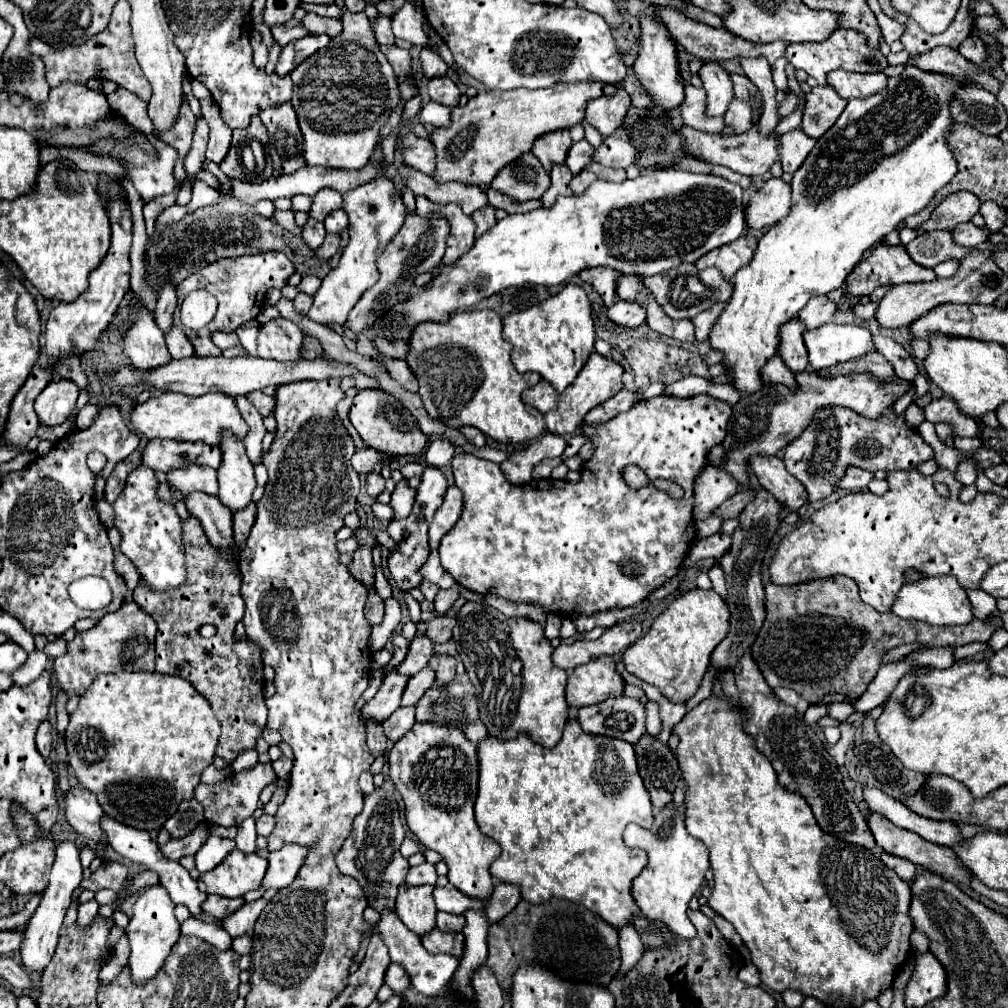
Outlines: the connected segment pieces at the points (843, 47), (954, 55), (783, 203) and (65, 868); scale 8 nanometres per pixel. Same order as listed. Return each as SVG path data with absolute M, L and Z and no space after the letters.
M850 28L836 30L828 40L820 44L790 44L786 50L786 58L794 68L802 68L808 72L808 76L816 78L818 84L826 84L828 72L838 68L852 72L882 72L888 66L886 56L878 48L870 48L862 32Z
M938 46L932 48L930 52L924 52L920 56L914 56L914 64L922 70L932 70L932 72L944 72L948 76L968 76L972 82L982 84L986 90L998 94L1002 88L1002 82L990 76L984 76L984 72L976 72L974 66L954 48L948 46Z
M770 178L746 204L746 226L760 230L774 226L790 212L790 184Z
M72 842L58 844L56 862L54 862L52 872L50 872L50 882L48 882L46 890L42 892L42 900L40 900L34 916L28 922L28 928L24 932L24 940L20 944L22 966L28 968L30 972L42 972L50 964L54 950L58 946L60 928L62 928L66 910L72 902L72 892L80 886L80 880L82 880L82 866L80 866L80 858L78 858L78 848Z

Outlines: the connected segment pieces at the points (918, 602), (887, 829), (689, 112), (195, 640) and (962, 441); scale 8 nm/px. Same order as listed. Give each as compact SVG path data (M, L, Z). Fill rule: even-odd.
M926 576L924 580L918 580L916 584L904 584L894 600L892 612L900 618L922 620L922 622L936 624L936 626L968 624L974 620L974 612L972 612L968 594L964 588L960 588L960 584L954 576L930 576L930 578Z
M870 812L870 816L868 816L868 826L870 826L870 830L872 830L874 838L876 838L876 844L878 844L884 852L894 854L894 856L900 856L900 858L906 858L906 860L914 862L916 866L924 866L924 868L928 868L928 870L932 870L932 872L936 872L936 874L940 874L940 876L944 876L944 878L948 878L948 880L952 880L952 882L956 882L956 884L960 884L960 886L968 886L972 872L966 870L966 868L962 868L962 864L960 864L958 856L954 854L954 850L950 850L950 848L940 848L938 844L932 844L932 842L920 838L920 836L914 834L914 832L908 832L908 830L904 830L904 828L898 828L898 826L894 826L886 816L876 814L876 812Z
M686 86L684 88L684 102L680 104L680 114L686 126L709 133L720 133L724 126L723 117L706 116L706 92L704 88Z
M188 516L182 520L182 546L186 552L186 580L172 592L156 592L144 580L134 590L134 602L148 612L156 624L156 672L174 674L188 680L212 706L222 734L216 756L232 762L242 750L254 748L256 738L266 726L262 656L250 640L234 642L234 626L244 615L245 603L240 593L242 580L228 560L224 560L204 536L202 524ZM200 626L216 626L214 638L202 638Z
M976 436L976 438L954 438L954 442L956 442L956 448L964 450L964 452L976 452L982 448L980 436Z

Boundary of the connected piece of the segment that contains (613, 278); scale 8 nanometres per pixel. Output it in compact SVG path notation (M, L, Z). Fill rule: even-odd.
M588 268L588 270L580 272L578 276L598 290L598 294L602 296L606 306L612 306L618 300L616 286L618 286L618 280L622 276L620 272L616 272L612 268Z

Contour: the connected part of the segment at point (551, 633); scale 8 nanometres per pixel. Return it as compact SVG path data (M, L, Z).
M550 614L548 620L546 620L546 632L544 632L544 636L546 636L548 640L558 638L558 634L560 634L560 624L562 624L562 620L560 620L558 616Z

